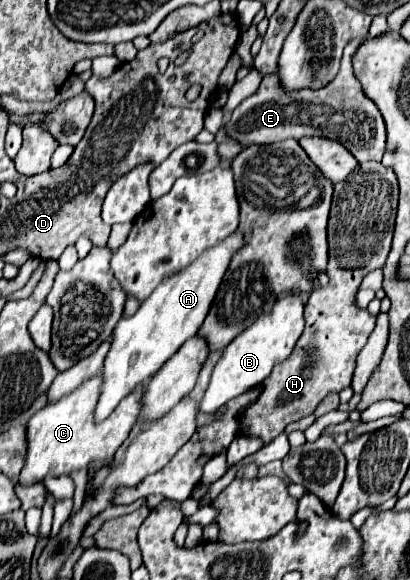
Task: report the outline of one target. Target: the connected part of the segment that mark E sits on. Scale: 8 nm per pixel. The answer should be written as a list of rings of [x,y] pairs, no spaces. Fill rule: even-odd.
[[[365,38],[350,41],[342,55],[338,76],[322,90],[292,92],[290,96],[282,92],[280,80],[274,74],[266,74],[256,94],[248,96],[234,112],[230,122],[226,122],[226,132],[230,138],[238,140],[242,146],[250,144],[272,144],[286,138],[300,140],[302,136],[324,136],[338,140],[344,148],[352,152],[358,162],[382,160],[386,150],[386,126],[380,110],[360,88],[352,67],[352,56]]]

